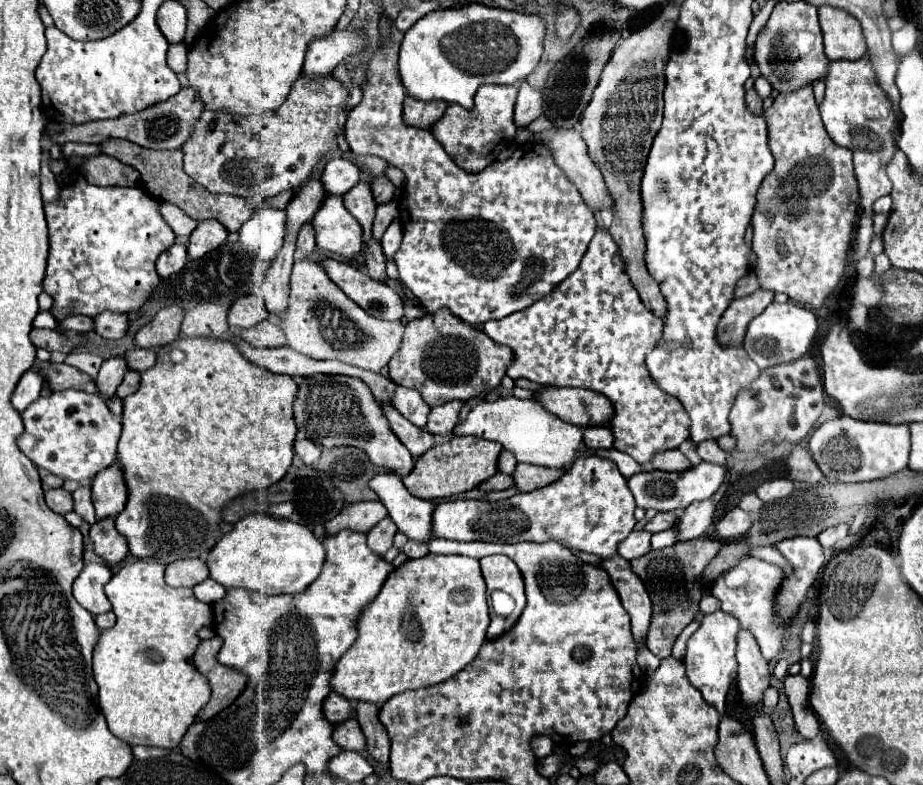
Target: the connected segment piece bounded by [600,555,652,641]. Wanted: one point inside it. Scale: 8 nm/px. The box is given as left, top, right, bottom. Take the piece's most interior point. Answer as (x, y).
(633, 594)

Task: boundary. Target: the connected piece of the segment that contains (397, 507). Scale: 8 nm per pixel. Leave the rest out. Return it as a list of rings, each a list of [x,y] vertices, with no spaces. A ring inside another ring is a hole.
[[[376,475],[370,479],[374,489],[388,509],[388,515],[408,539],[428,543],[432,539],[432,513],[436,503],[410,495],[398,475]]]

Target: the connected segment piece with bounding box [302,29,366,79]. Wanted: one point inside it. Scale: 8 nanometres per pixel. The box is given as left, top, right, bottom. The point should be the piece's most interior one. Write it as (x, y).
(323, 56)

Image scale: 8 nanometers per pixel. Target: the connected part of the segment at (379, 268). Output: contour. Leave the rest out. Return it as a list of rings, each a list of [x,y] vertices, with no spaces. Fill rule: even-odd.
[[[370,237],[366,241],[366,249],[364,249],[364,265],[366,265],[366,271],[370,273],[372,279],[378,279],[382,281],[384,275],[386,275],[386,257],[382,253],[382,247],[380,247],[380,241],[376,241],[374,237]]]

